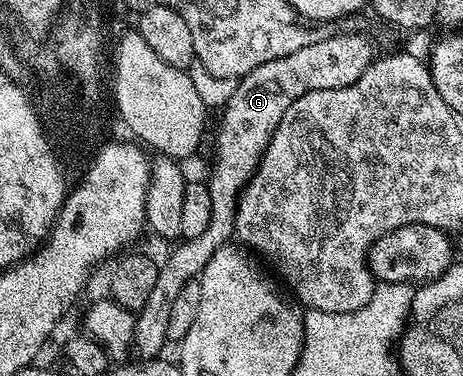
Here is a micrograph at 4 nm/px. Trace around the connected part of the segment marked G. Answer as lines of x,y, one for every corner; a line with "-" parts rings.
341,32
338,36
322,35
311,46
303,46
303,50
295,50
295,54
287,54
283,58
275,58
271,62
263,62
263,66
255,66
246,76
240,77
232,85
233,93
221,112
221,121
217,124
217,153
213,156
213,177
207,180
211,194
211,223
199,238
182,239
177,248
159,264
159,279
155,282
151,294
147,297
147,306
136,313
135,334
132,351
138,352
141,360
156,360
167,345
167,317
171,314
171,305
179,290
187,286
187,282
198,279
201,272
211,262
215,250
234,239
233,223
237,217
237,202
241,191
253,176
259,162
265,157
267,146
279,126
283,122
283,114
287,114
291,102
299,102
303,94
311,94
315,90
339,90
339,86
351,86
367,66
375,59
373,44
361,32

